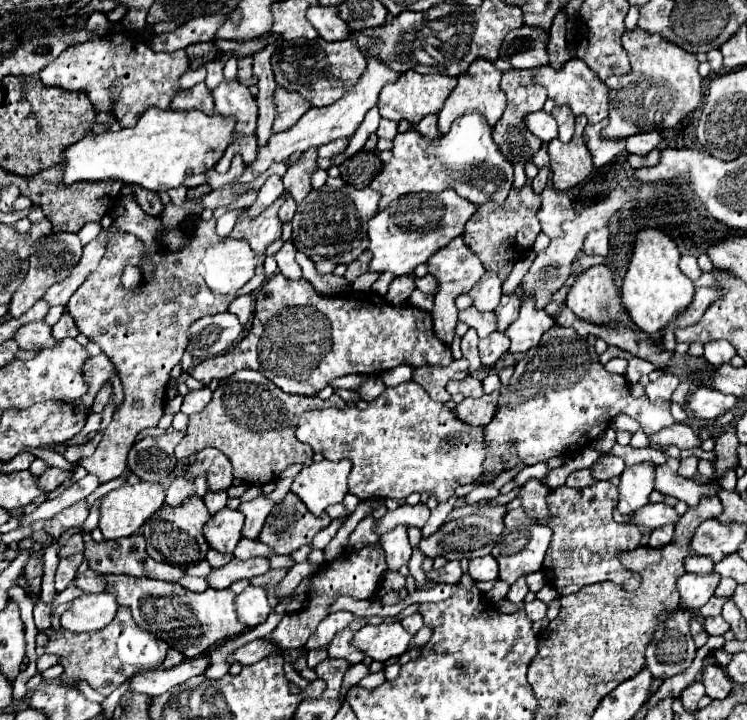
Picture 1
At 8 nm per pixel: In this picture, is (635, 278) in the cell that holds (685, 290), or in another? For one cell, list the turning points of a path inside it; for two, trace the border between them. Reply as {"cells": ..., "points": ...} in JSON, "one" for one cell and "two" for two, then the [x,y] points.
{"cells":"one","points":[[660,284]]}

